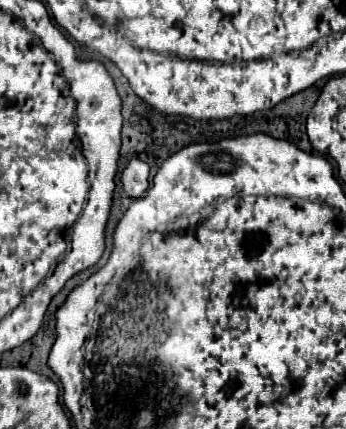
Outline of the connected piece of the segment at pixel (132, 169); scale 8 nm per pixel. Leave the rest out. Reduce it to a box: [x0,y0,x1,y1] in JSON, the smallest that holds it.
[120,159,150,199]

